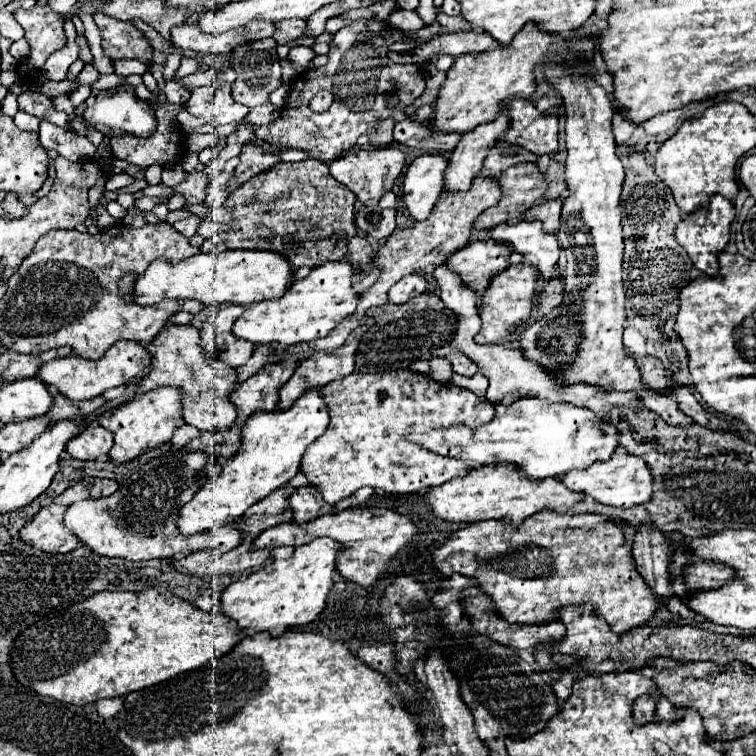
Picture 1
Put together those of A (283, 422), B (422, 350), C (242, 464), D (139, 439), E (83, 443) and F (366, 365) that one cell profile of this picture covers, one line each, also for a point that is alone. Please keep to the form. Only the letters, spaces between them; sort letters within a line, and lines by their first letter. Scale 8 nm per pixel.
A C
B F
D
E

